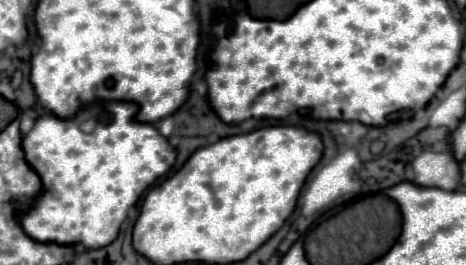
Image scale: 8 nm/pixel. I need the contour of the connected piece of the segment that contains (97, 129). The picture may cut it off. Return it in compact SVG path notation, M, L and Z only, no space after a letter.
M97 100L81 108L73 118L57 118L55 114L49 114L35 122L31 132L23 138L23 150L27 162L43 180L43 194L35 200L29 212L21 214L21 226L33 240L101 248L117 238L129 209L157 178L165 175L177 158L177 150L169 140L163 138L153 124L139 122L135 118L137 112L139 106L135 106L135 102Z

